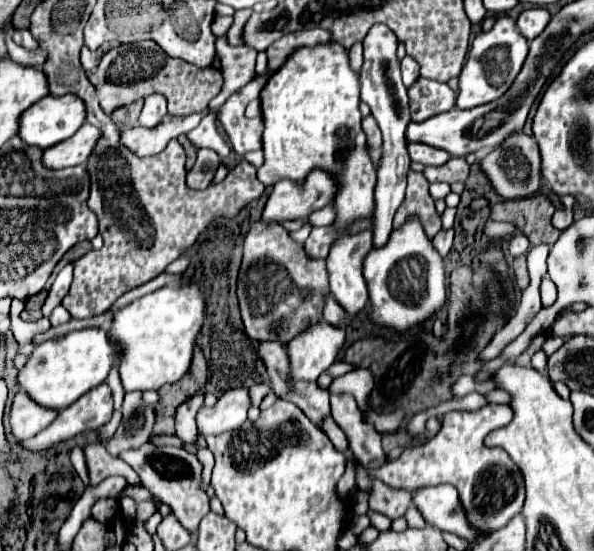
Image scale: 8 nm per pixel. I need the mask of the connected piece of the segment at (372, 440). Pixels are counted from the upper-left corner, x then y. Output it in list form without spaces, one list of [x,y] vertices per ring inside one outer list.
[[[332,395],[332,417],[346,433],[350,449],[366,469],[378,469],[386,463],[380,434],[368,423],[352,395]]]

